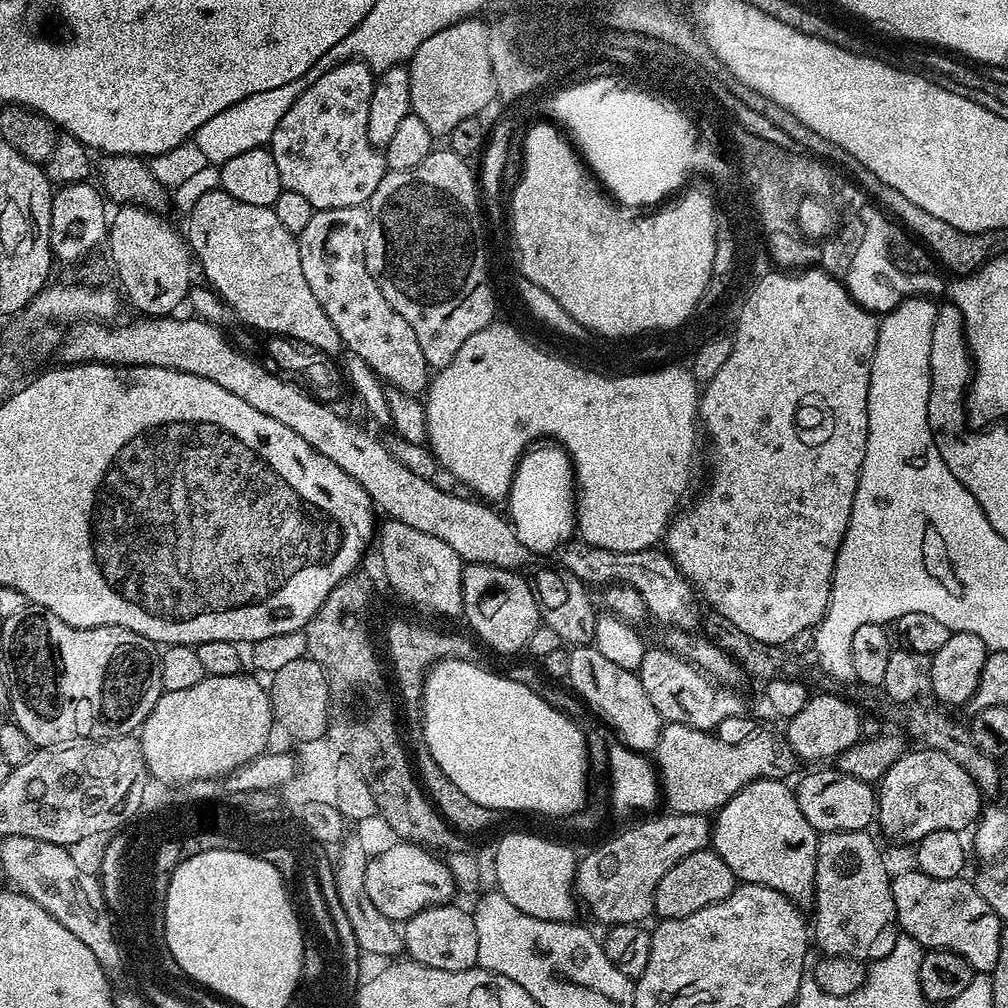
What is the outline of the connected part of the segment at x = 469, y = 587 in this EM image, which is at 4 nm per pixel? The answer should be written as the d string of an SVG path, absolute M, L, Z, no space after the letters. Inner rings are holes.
M465 563L464 566L463 619L468 619L469 626L496 652L523 653L530 642L530 634L542 623L537 593L520 575L519 571L493 564Z

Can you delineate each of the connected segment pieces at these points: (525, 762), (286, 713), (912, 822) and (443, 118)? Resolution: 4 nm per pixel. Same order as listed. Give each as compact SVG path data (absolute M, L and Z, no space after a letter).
M442 659L428 669L424 678L424 690L422 706L424 706L424 740L423 747L427 748L429 754L438 762L440 772L466 794L466 798L474 798L482 806L497 808L500 813L520 812L525 808L528 812L541 812L544 816L565 816L571 817L586 804L588 796L588 776L590 767L588 759L587 742L585 733L579 728L575 719L569 718L565 713L559 712L554 706L543 699L541 693L535 688L527 688L526 685L516 684L508 676L499 676L496 672L487 672L479 668L479 663L470 660Z
M311 658L287 663L282 670L271 673L270 695L272 697L272 719L288 736L299 742L322 738L328 734L328 707L330 690L324 668Z
M923 746L905 751L878 781L878 828L892 840L915 842L934 830L963 833L979 819L984 802L977 784L953 758Z
M480 18L459 20L456 24L438 30L438 34L430 34L422 46L407 61L406 67L410 74L410 102L411 115L421 120L426 130L430 130L433 137L446 138L451 134L448 129L448 116L470 118L470 114L478 114L485 104L491 104L492 80L488 80L488 56L484 56L484 23Z

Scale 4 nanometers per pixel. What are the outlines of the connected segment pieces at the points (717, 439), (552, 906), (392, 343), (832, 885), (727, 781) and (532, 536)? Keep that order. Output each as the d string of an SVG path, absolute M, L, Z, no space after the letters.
M817 274L800 277L800 280L785 279L782 275L771 277L760 284L755 295L748 301L732 359L728 360L723 371L716 376L708 394L700 399L698 420L703 431L704 428L708 431L708 440L713 444L712 481L693 502L692 508L685 507L672 517L662 544L695 591L701 597L704 595L709 606L718 615L725 616L740 631L741 637L749 636L768 645L788 646L795 636L802 635L807 628L808 631L815 629L826 614L838 550L850 522L862 458L866 458L870 370L879 329L877 317L864 309L835 281L825 280L824 276Z
M512 832L496 844L495 887L522 914L554 922L575 921L578 900L574 895L576 883L577 853L572 853L564 844L547 840L544 836L531 836L528 832Z
M367 207L321 208L313 211L306 230L298 233L302 254L302 274L314 290L318 306L338 330L340 343L347 351L364 358L385 385L400 392L420 394L430 383L430 369L422 358L422 346L410 330L410 322L386 302L378 282L364 265L364 228L368 225Z
M871 831L825 832L816 842L816 924L814 920L814 944L821 948L824 956L845 956L861 962L886 958L894 950L898 935L896 907L892 897L892 876L888 864L876 845Z
M665 723L662 734L658 738L658 746L654 753L654 764L658 769L659 783L662 785L662 800L667 807L673 812L681 812L682 814L712 814L715 813L720 807L726 803L730 797L734 794L738 794L738 790L742 790L750 782L755 780L783 780L789 779L788 775L795 770L796 764L798 765L798 758L794 754L794 750L788 745L787 735L781 734L780 736L776 732L756 732L753 736L748 736L745 740L740 740L737 744L731 744L728 740L719 740L716 734L712 732L703 732L702 730L695 728L694 726L686 726L685 724L670 724Z
M554 444L527 449L516 464L511 490L506 497L509 521L515 536L527 553L555 553L564 546L576 530L575 468L567 451Z

